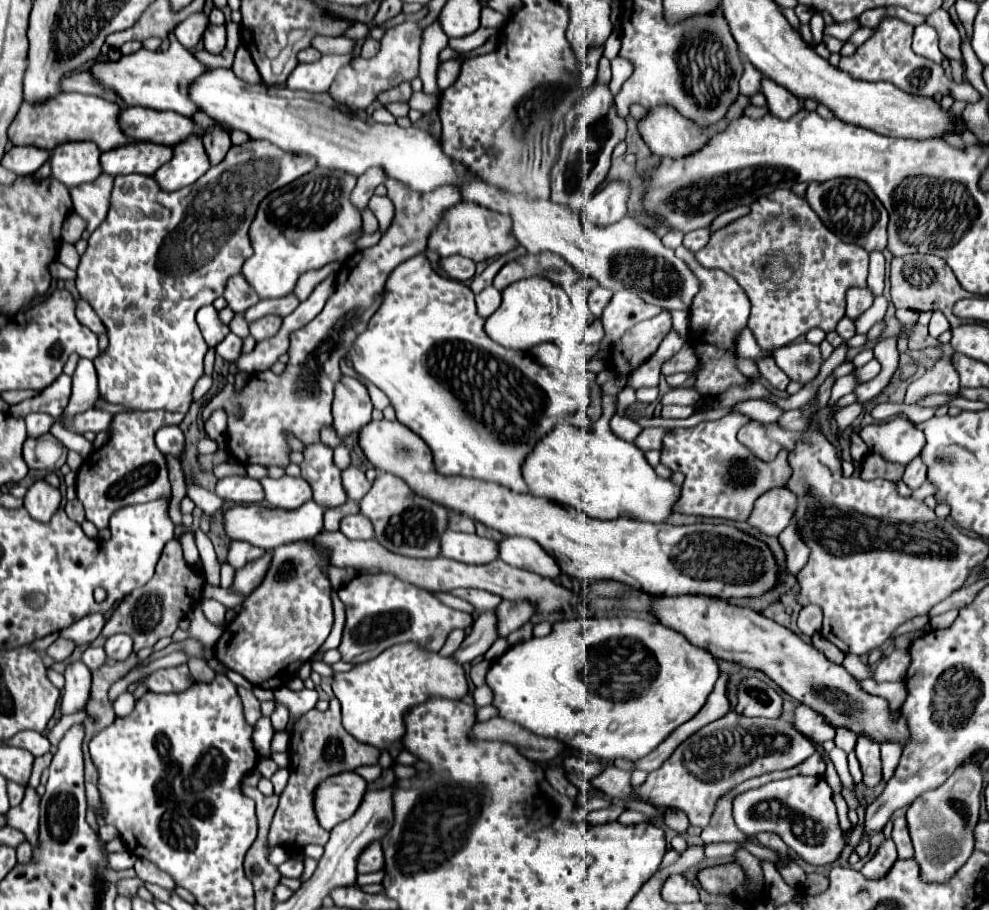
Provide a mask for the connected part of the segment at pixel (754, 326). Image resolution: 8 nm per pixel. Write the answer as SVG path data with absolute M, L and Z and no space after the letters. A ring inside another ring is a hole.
M775 189L771 195L757 199L749 215L713 231L709 243L695 253L695 259L707 269L725 271L745 289L751 301L749 329L767 351L795 341L813 327L825 333L833 331L841 317L845 317L847 291L851 287L867 287L869 253L863 247L837 239L837 235L823 225L807 199L797 197L791 189ZM777 251L791 257L789 263L795 269L793 283L797 283L793 291L785 285L769 283L761 275L765 255Z

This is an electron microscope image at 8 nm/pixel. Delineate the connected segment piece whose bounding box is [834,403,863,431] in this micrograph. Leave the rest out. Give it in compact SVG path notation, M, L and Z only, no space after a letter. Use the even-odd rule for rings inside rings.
M853 403L853 405L845 407L845 409L839 409L839 411L834 414L834 419L839 430L843 431L847 429L847 427L861 415L861 411L863 411L863 405L861 405L861 403Z

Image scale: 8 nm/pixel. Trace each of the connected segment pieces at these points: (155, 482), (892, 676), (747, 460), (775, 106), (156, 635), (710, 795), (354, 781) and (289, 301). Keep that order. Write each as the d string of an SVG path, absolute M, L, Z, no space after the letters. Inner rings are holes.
M135 411L115 415L111 423L113 437L109 437L101 449L89 453L77 471L77 499L83 503L87 519L97 529L107 529L109 517L125 505L171 499L167 459L155 445L155 431L161 425L179 425L181 419L181 413L169 411Z
M894 650L891 654L884 656L880 660L877 669L875 669L875 679L877 681L897 681L897 679L905 679L909 665L911 665L909 653Z
M729 413L719 421L699 423L691 429L673 429L663 437L661 463L673 471L685 473L683 493L677 501L675 511L685 515L703 515L703 517L723 517L733 521L747 521L753 503L773 487L785 487L789 475L793 473L787 453L781 451L773 461L763 461L753 455L737 439L737 431L749 421L741 413Z
M771 79L761 81L761 93L767 97L767 109L779 119L791 119L801 109L799 99Z
M173 539L165 545L153 579L149 583L145 583L143 587L139 587L137 591L131 591L119 603L115 613L105 623L101 635L105 639L109 639L111 635L127 633L133 637L137 651L143 647L153 647L161 637L171 637L175 633L179 619L183 619L187 615L189 607L193 607L195 601L201 597L201 587L203 587L201 575L185 563L181 545L177 539ZM175 619L177 619L177 625L175 625Z
M729 711L721 719L705 725L685 739L659 769L649 773L643 785L633 789L627 799L645 801L655 807L665 805L671 809L681 809L687 813L691 825L707 827L713 813L713 803L723 795L723 791L737 787L745 779L795 767L813 753L813 743L795 731L787 721L751 719Z
M341 773L317 787L317 819L323 829L331 831L335 825L347 821L367 791L367 781L357 773Z
M287 295L287 297L281 297L281 299L265 299L265 301L259 301L257 305L249 307L243 317L247 323L253 323L261 317L267 317L267 315L277 315L277 317L285 317L289 315L295 307L299 305L297 299L293 299L293 295Z

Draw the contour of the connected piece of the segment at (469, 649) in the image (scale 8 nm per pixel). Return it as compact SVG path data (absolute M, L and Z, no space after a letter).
M487 611L487 613L481 613L477 617L477 621L473 623L473 631L465 637L465 641L461 643L461 647L451 655L461 667L469 665L475 657L481 657L487 653L487 649L493 645L493 641L497 639L493 635L495 631L495 619L493 619L495 613Z

